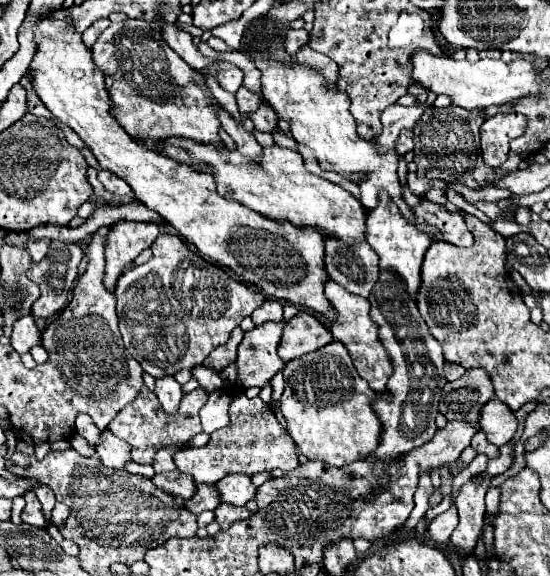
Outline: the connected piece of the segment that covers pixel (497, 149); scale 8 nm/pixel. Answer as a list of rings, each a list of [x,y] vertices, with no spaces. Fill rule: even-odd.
[[[497,113],[481,125],[481,155],[485,163],[501,165],[501,147],[507,149],[509,141],[521,137],[527,129],[527,117],[521,113]],[[503,139],[503,141],[501,141]],[[507,143],[507,145],[505,145]]]

